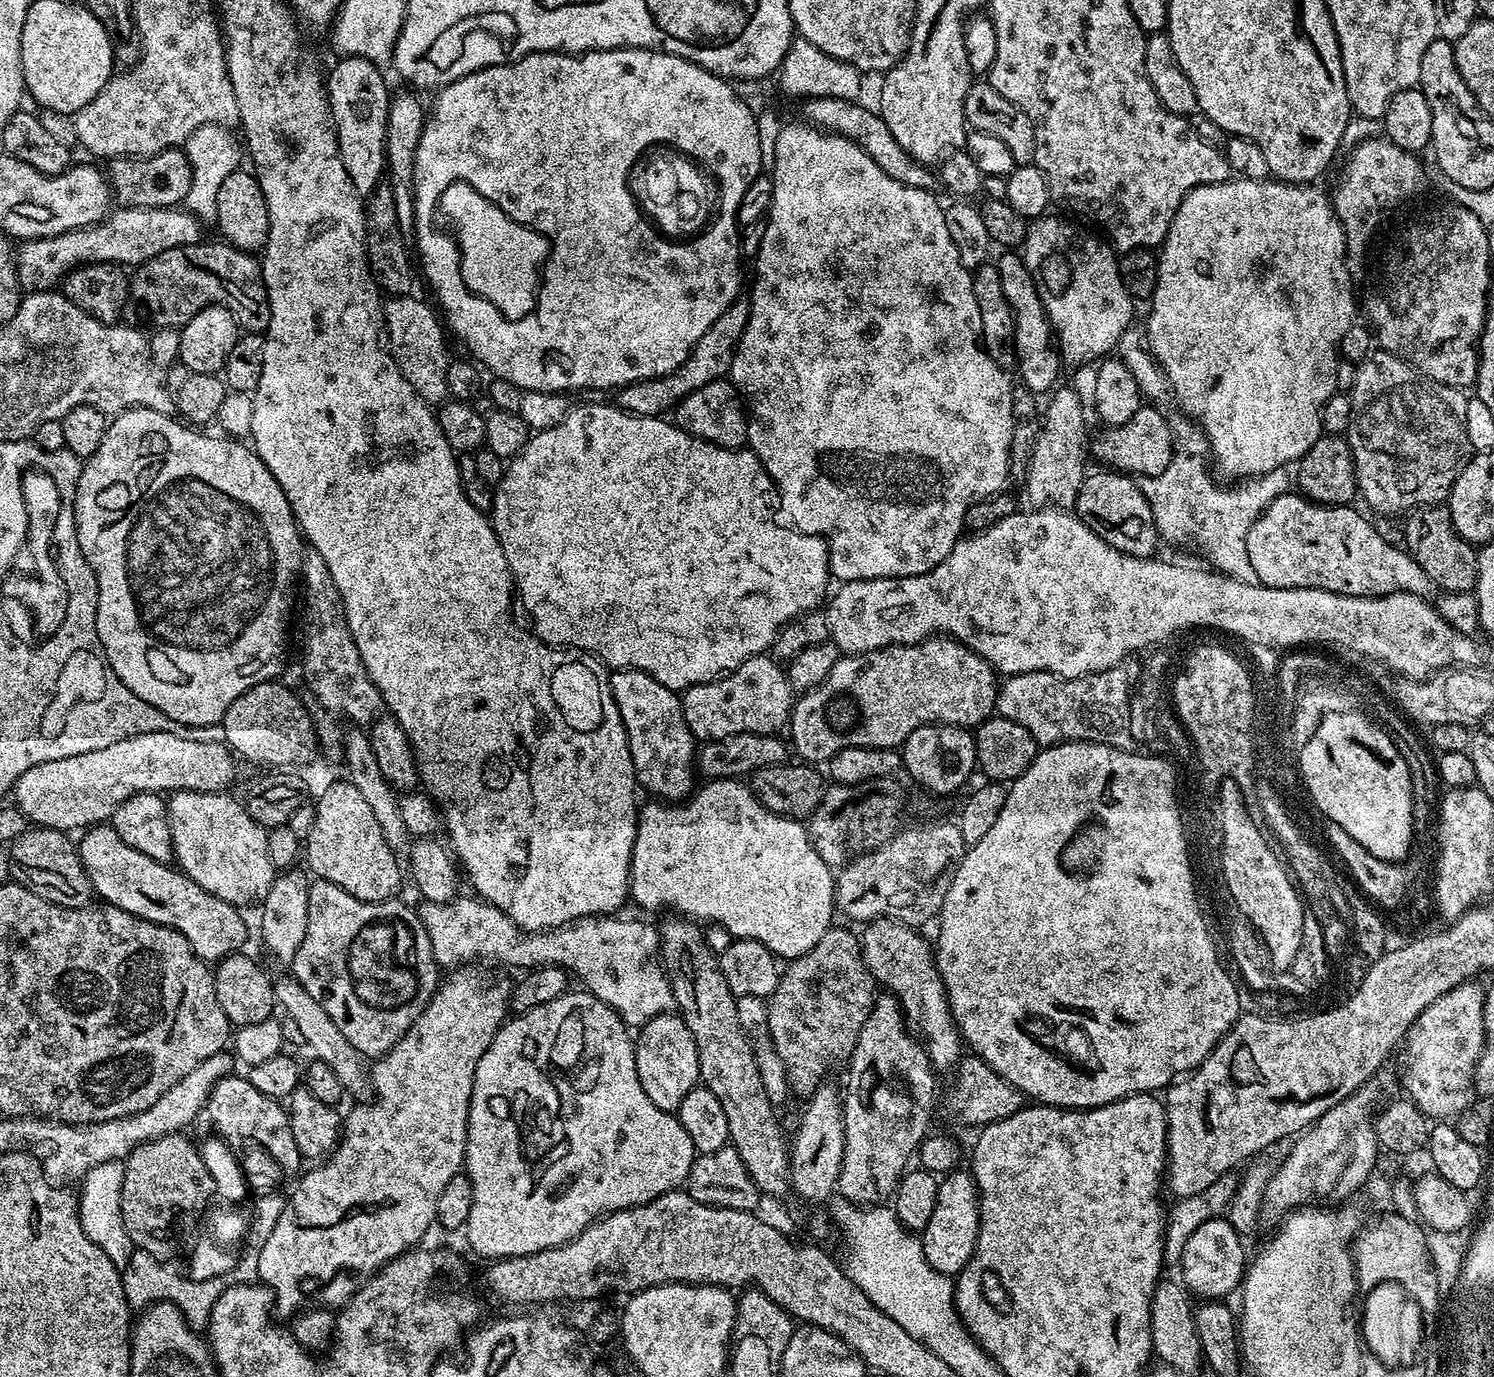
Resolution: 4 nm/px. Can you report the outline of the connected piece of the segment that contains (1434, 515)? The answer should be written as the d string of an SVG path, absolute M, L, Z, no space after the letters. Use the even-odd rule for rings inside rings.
M1420 506L1404 524L1406 551L1426 570L1433 585L1445 593L1471 593L1476 586L1477 549L1469 544L1454 526L1452 515L1444 506ZM1412 516L1412 517L1411 517ZM1408 543L1408 544L1407 544Z

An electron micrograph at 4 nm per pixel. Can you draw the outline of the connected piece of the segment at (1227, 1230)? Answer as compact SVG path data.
M1226 1218L1203 1222L1186 1241L1185 1249L1178 1263L1182 1283L1193 1297L1204 1300L1220 1300L1241 1287L1246 1271L1242 1236L1236 1232Z

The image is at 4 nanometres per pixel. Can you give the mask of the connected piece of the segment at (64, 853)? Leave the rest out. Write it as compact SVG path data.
M33 827L13 840L7 849L8 875L15 883L29 888L38 898L63 908L87 908L94 893L86 870L80 861L77 845L56 828Z

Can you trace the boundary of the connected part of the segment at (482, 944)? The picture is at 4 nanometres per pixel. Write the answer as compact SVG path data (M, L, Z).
M457 895L456 899L445 904L427 901L418 908L418 919L430 938L432 953L441 969L456 970L461 966L471 965L468 964L471 960L498 960L512 968L520 968L519 970L555 966L573 973L576 971L584 979L583 987L606 1002L606 1006L610 1006L629 1026L642 1026L650 1018L671 1013L676 1008L676 999L672 996L672 987L668 985L668 975L664 972L660 954L660 933L653 925L651 928L640 920L619 920L619 915L601 914L579 916L569 924L547 932L527 932L492 904L464 895Z

